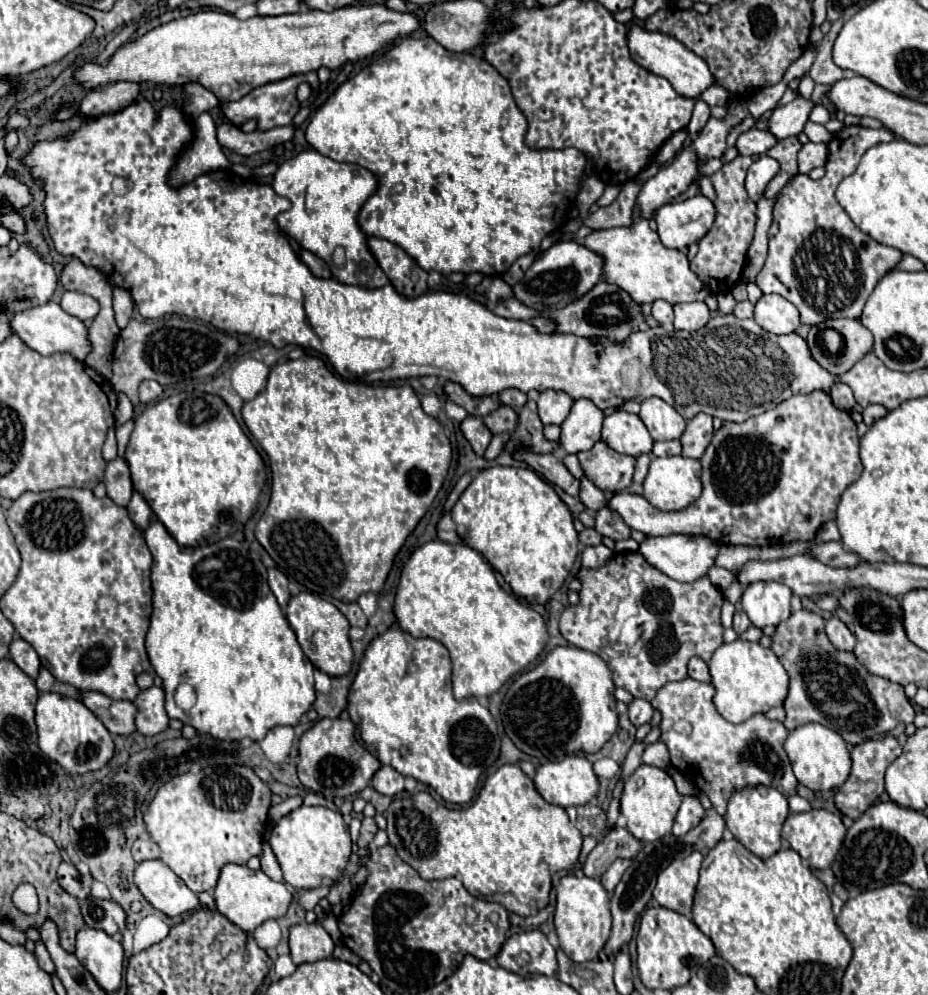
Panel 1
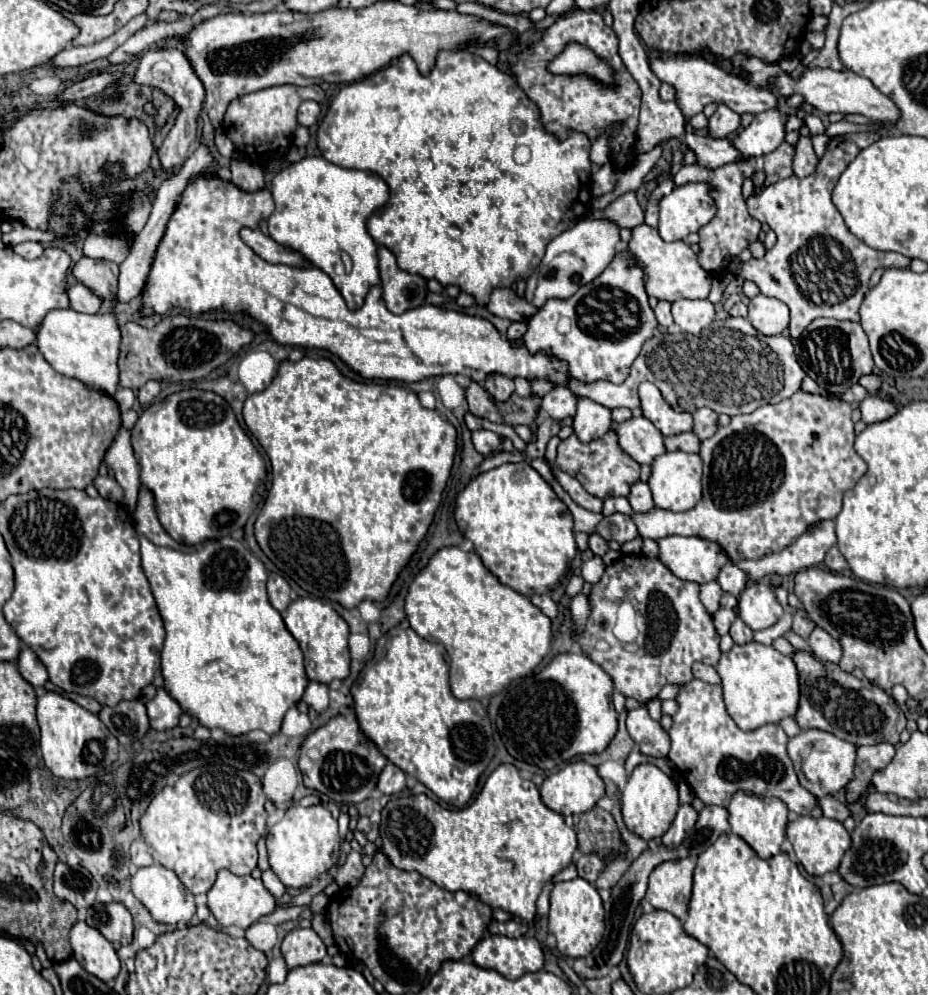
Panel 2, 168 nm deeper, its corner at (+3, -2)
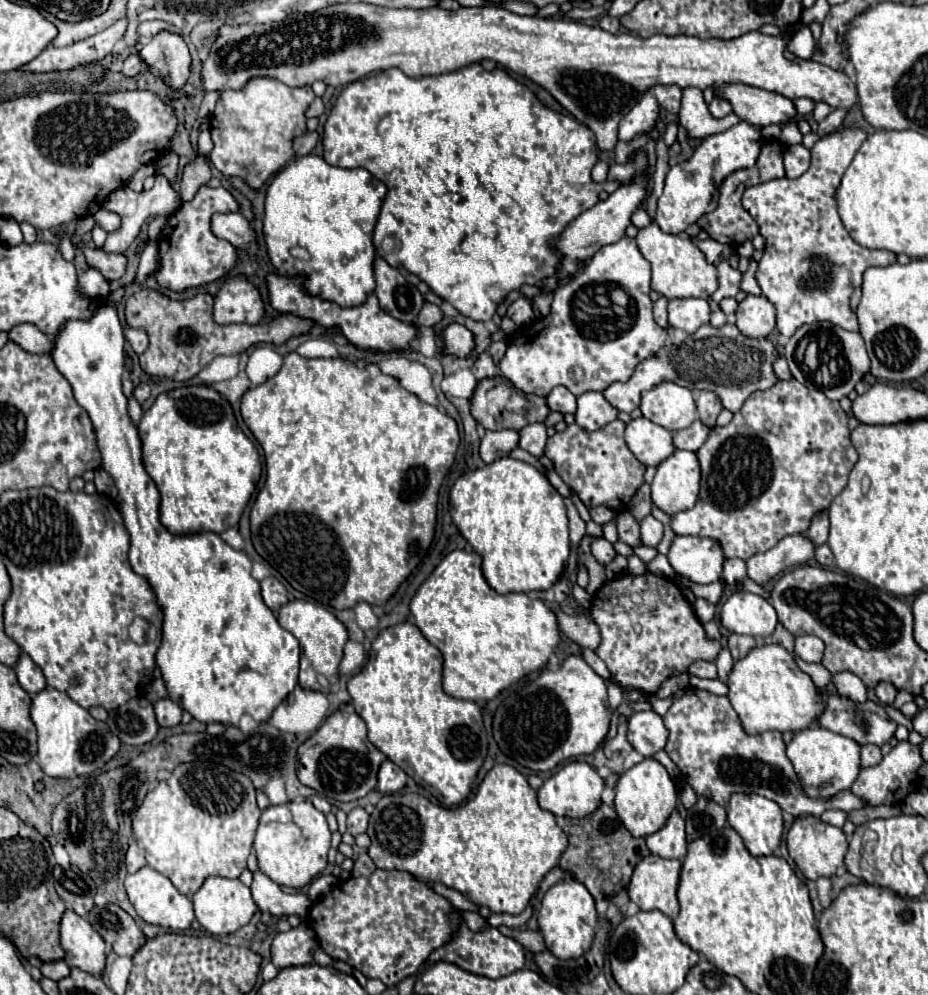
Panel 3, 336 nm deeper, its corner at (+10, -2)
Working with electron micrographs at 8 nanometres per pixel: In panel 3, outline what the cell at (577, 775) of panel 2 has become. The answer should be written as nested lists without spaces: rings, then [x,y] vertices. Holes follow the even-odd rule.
[[[570,761],[556,775],[546,779],[544,785],[538,789],[538,805],[554,815],[586,817],[590,815],[590,811],[596,811],[596,807],[600,805],[602,789],[604,789],[604,779],[596,773],[594,767],[590,767],[584,761]]]

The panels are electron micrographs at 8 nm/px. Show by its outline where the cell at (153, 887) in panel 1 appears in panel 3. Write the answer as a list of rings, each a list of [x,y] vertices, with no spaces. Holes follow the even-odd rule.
[[[142,867],[140,871],[132,873],[126,877],[124,881],[124,887],[128,891],[128,897],[130,897],[130,903],[134,905],[136,913],[146,921],[146,923],[152,923],[152,925],[166,925],[170,927],[172,931],[184,931],[192,925],[194,921],[194,909],[192,909],[192,901],[182,895],[174,885],[172,881],[158,873],[156,869],[152,867]]]

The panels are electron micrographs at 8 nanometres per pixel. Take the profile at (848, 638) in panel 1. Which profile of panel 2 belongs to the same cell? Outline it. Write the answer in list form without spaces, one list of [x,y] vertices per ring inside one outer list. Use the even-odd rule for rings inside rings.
[[[815,627],[809,635],[809,647],[813,649],[813,653],[827,663],[837,663],[841,659],[841,645],[837,643],[837,639],[833,639],[827,631]]]

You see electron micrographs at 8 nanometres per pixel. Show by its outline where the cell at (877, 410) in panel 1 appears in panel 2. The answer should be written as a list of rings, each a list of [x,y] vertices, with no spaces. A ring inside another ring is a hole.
[[[869,395],[865,401],[861,401],[859,405],[861,409],[861,421],[863,423],[877,423],[877,421],[885,421],[889,417],[893,417],[899,411],[899,405],[895,405],[891,399],[883,399],[879,395]]]

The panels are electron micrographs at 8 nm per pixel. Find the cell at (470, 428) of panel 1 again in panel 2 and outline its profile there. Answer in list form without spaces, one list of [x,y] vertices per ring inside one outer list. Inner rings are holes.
[[[475,431],[475,433],[473,433],[475,449],[477,449],[481,455],[485,455],[485,457],[493,455],[495,451],[499,451],[499,449],[501,449],[501,441],[503,441],[503,437],[497,435],[497,433],[493,433],[493,431]]]

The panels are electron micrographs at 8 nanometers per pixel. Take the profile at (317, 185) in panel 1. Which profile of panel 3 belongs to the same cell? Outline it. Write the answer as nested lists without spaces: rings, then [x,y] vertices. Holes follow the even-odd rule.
[[[304,155],[280,169],[266,189],[264,204],[264,240],[268,257],[278,273],[306,273],[306,291],[322,299],[334,301],[340,307],[358,307],[366,301],[366,295],[374,291],[374,245],[372,229],[380,213],[380,205],[386,195],[386,185],[372,177],[366,169],[342,169],[328,165],[318,155]],[[294,249],[306,249],[308,259],[296,257]]]

